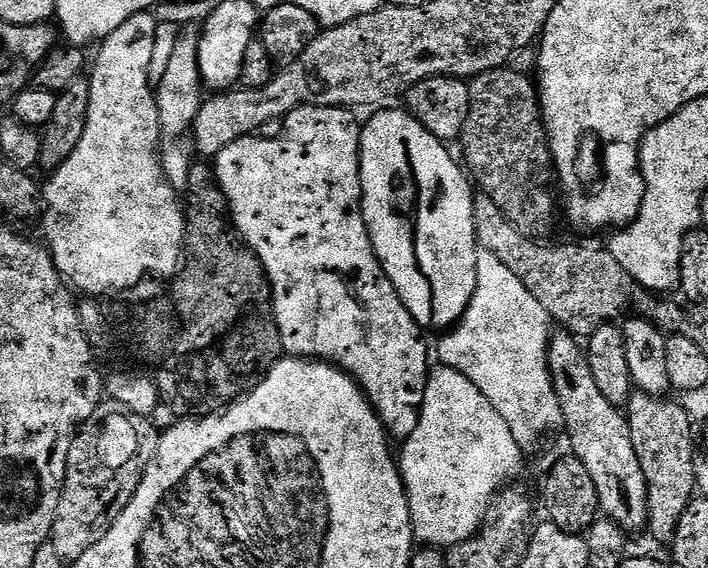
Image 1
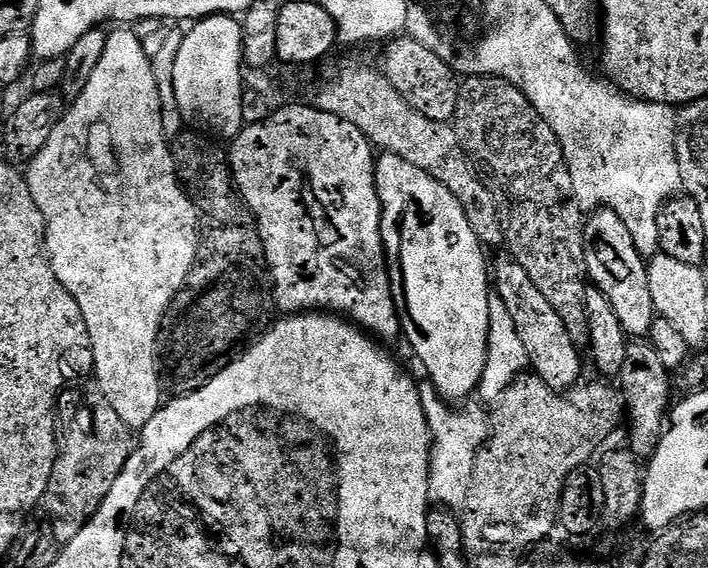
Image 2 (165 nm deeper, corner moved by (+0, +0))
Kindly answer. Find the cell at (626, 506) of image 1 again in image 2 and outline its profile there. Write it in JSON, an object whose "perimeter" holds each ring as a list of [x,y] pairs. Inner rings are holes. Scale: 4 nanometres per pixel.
{"perimeter":[[[505,258],[497,262],[496,268],[494,264],[494,292],[502,298],[502,302],[506,302],[506,311],[510,318],[514,318],[514,326],[518,326],[518,338],[522,338],[522,346],[526,349],[526,358],[534,375],[542,378],[542,382],[546,382],[546,386],[555,392],[567,392],[581,383],[581,349],[570,338],[566,322],[558,318],[554,306],[546,302],[542,290],[530,282],[530,274],[522,270],[518,261]]]}

